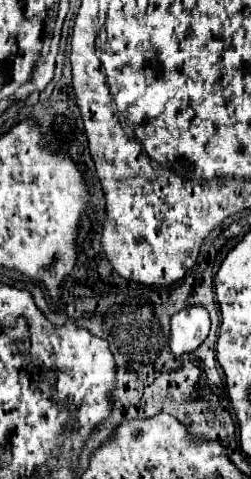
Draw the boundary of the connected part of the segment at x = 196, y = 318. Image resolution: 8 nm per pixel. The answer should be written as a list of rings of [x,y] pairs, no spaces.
[[[190,305],[172,317],[170,349],[174,355],[190,353],[202,345],[210,331],[210,317],[206,307]]]

